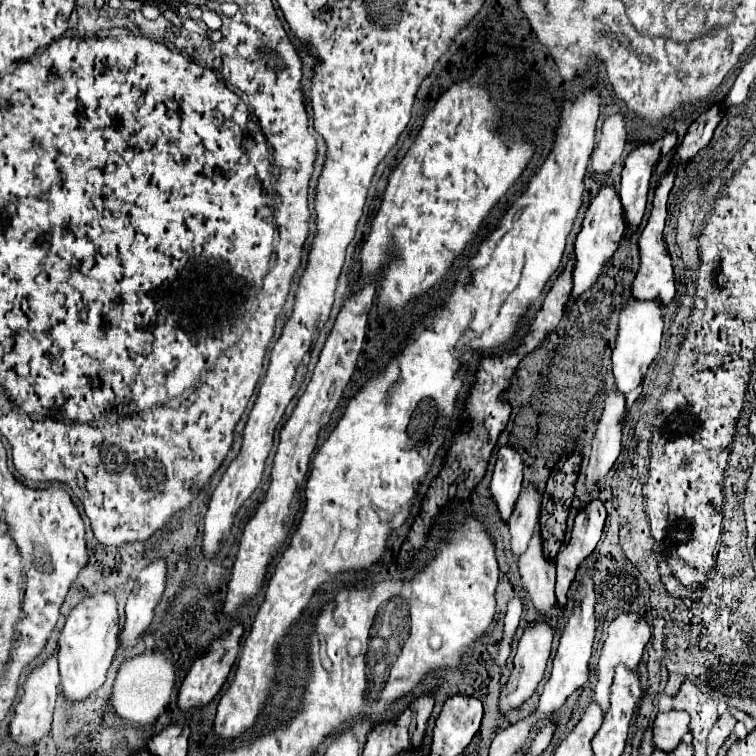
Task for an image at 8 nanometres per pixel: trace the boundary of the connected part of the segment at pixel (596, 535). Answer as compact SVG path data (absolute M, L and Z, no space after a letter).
M592 500L578 510L570 542L556 556L556 596L558 604L566 604L566 594L580 562L596 548L606 520L606 508L600 500Z

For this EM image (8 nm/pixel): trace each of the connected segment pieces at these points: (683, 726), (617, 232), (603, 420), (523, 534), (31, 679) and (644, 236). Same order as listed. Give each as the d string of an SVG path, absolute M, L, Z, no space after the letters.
M660 712L652 722L654 748L670 752L678 746L682 736L688 732L690 716L686 712Z
M604 184L598 190L598 194L590 198L590 204L588 204L588 210L586 210L586 216L584 216L584 222L582 222L582 230L580 230L576 242L574 242L574 252L576 252L574 290L572 290L570 300L568 300L566 306L574 304L576 298L582 292L586 292L598 280L598 274L600 274L602 266L612 258L612 254L616 252L616 248L620 244L624 228L626 228L626 218L624 218L624 208L620 204L620 196L618 196L614 186Z
M610 390L602 404L602 416L598 420L598 428L592 440L590 464L586 470L586 488L594 488L594 484L608 474L620 454L620 436L622 424L626 418L626 402L624 394Z
M528 488L520 492L520 502L516 504L508 526L510 526L510 534L512 534L512 554L520 556L526 546L528 540L532 538L534 530L538 528L538 516L540 516L540 494L536 488Z
M54 652L40 666L36 666L34 670L28 672L26 682L22 686L24 694L18 700L18 704L14 708L14 718L10 722L10 734L14 736L14 740L18 744L32 746L40 738L44 738L46 734L50 734L50 722L52 722L52 710L54 710L58 686L60 686L60 674L58 674L58 660L56 660L56 652Z
M672 168L664 176L660 176L658 186L654 190L654 202L652 202L652 212L650 212L648 224L642 230L640 238L638 238L638 250L640 250L640 262L642 264L640 264L640 270L638 270L638 274L634 278L634 284L632 284L632 296L638 298L638 300L660 298L662 304L666 304L666 302L672 302L672 298L676 294L674 270L672 270L672 264L670 264L670 254L668 254L666 242L662 238L664 220L666 220L666 200L668 200L668 192L672 188L672 182L674 182L674 174L676 174L676 170Z

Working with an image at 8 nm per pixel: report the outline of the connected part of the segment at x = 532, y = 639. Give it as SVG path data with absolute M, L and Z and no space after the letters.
M530 622L524 628L524 634L522 634L518 648L516 648L516 654L514 654L512 676L510 676L508 684L502 688L502 694L500 694L500 710L504 714L508 710L524 704L534 694L538 682L544 676L546 662L548 662L548 656L550 656L550 646L552 646L552 626L550 626L550 622Z

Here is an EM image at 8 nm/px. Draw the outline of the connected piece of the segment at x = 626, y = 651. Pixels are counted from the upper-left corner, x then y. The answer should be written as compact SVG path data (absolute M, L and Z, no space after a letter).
M624 614L624 616L618 616L610 628L608 628L608 636L602 644L602 652L600 652L600 658L598 658L598 682L596 682L596 696L594 700L598 702L598 706L602 708L602 712L608 712L608 692L610 692L610 684L612 684L612 678L614 678L614 670L618 664L624 664L628 670L636 670L640 658L642 658L642 652L644 652L644 646L648 644L650 640L650 626L648 622L638 616L638 614Z

